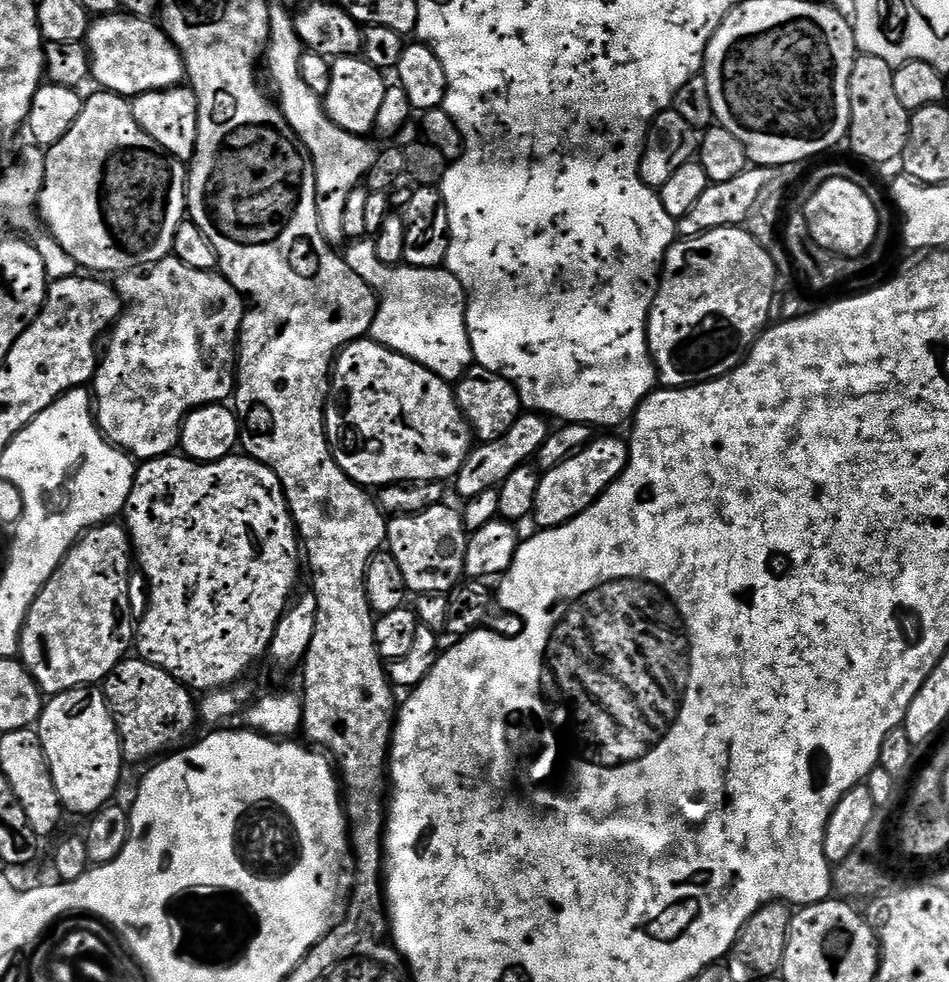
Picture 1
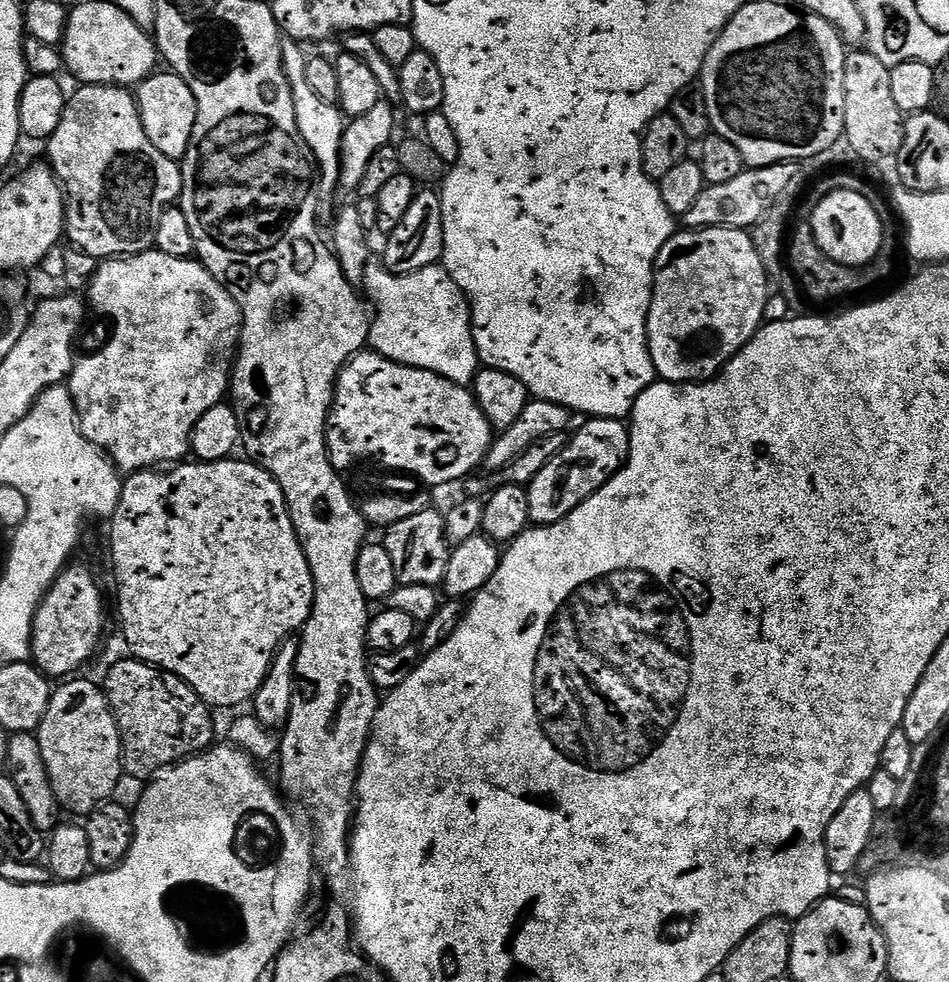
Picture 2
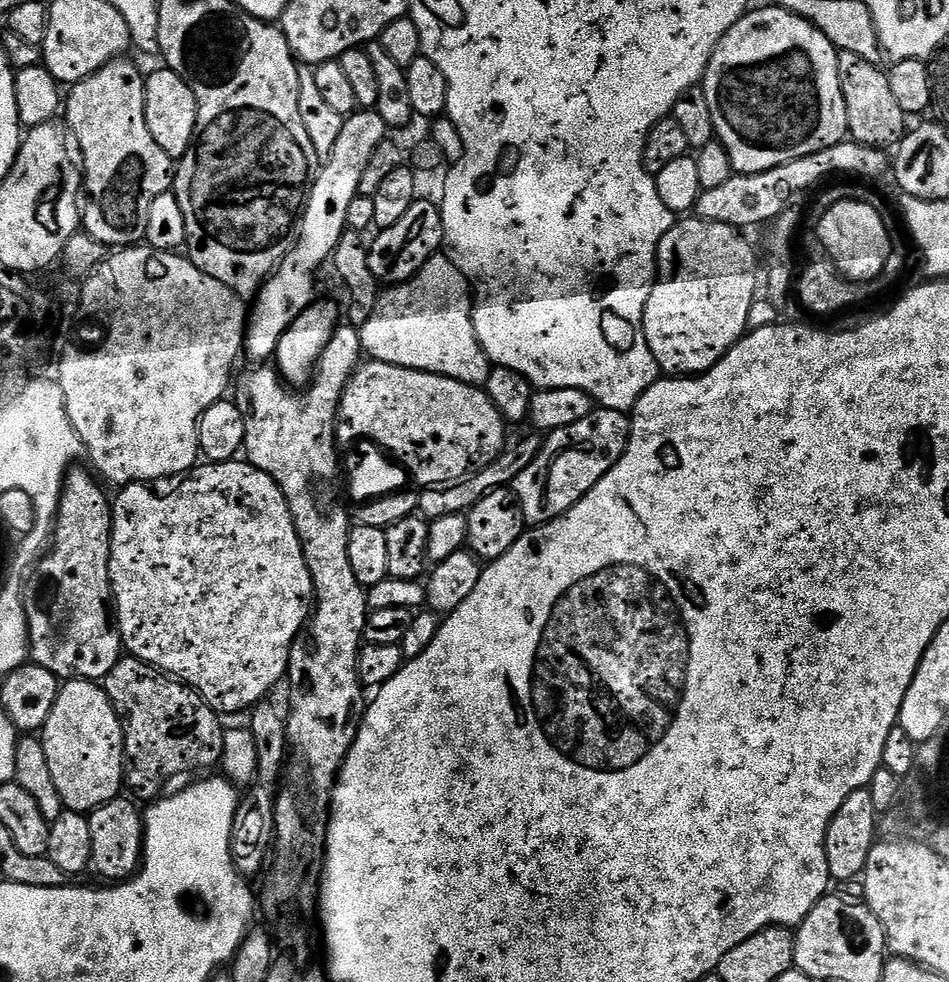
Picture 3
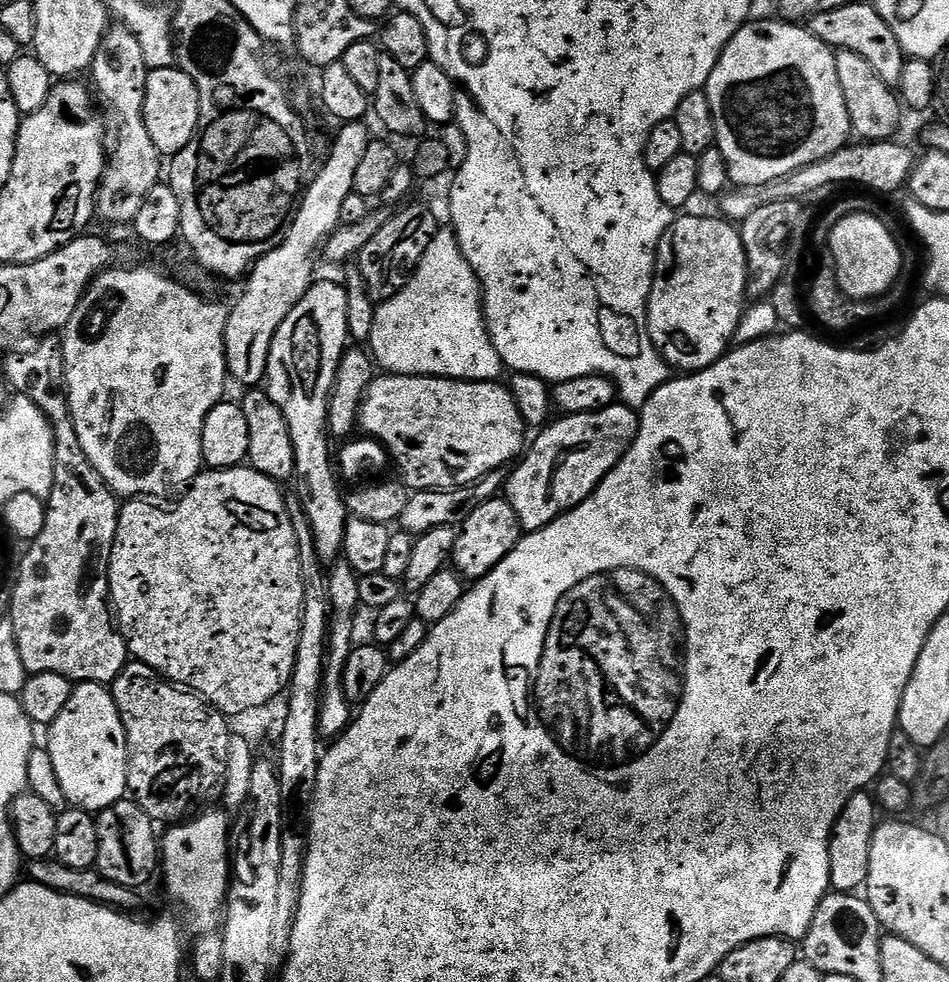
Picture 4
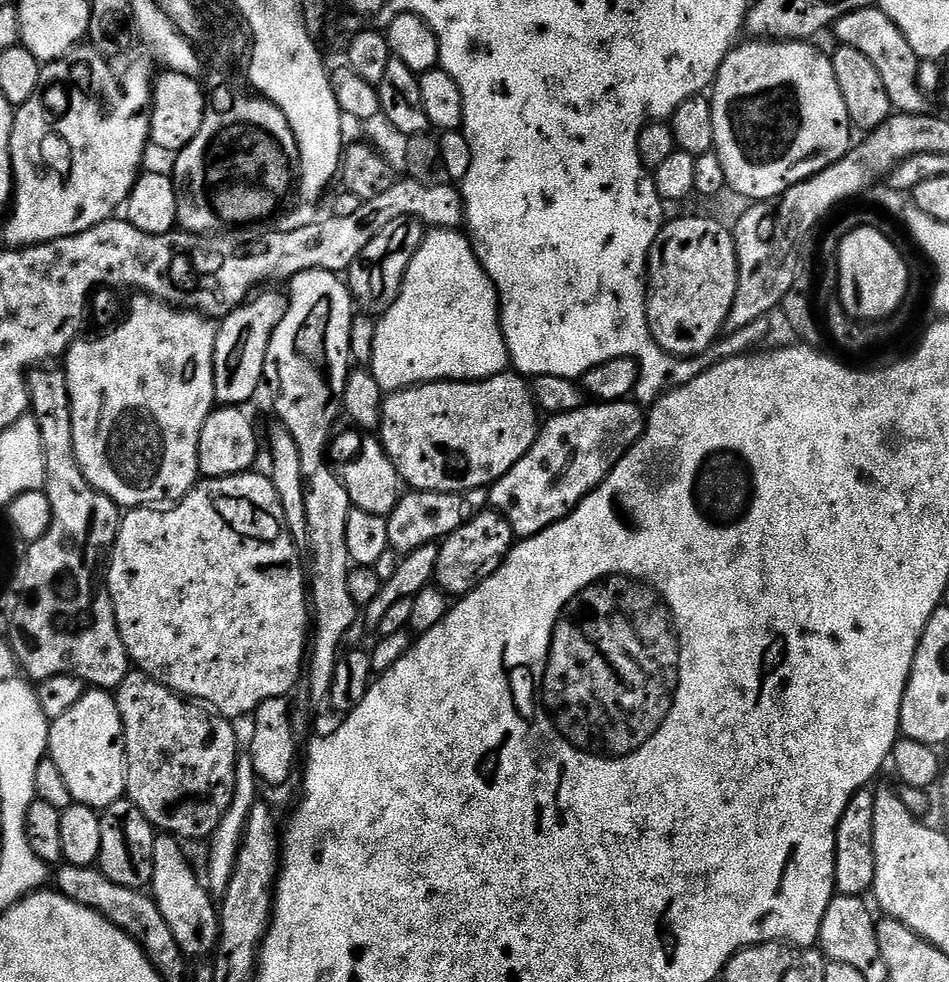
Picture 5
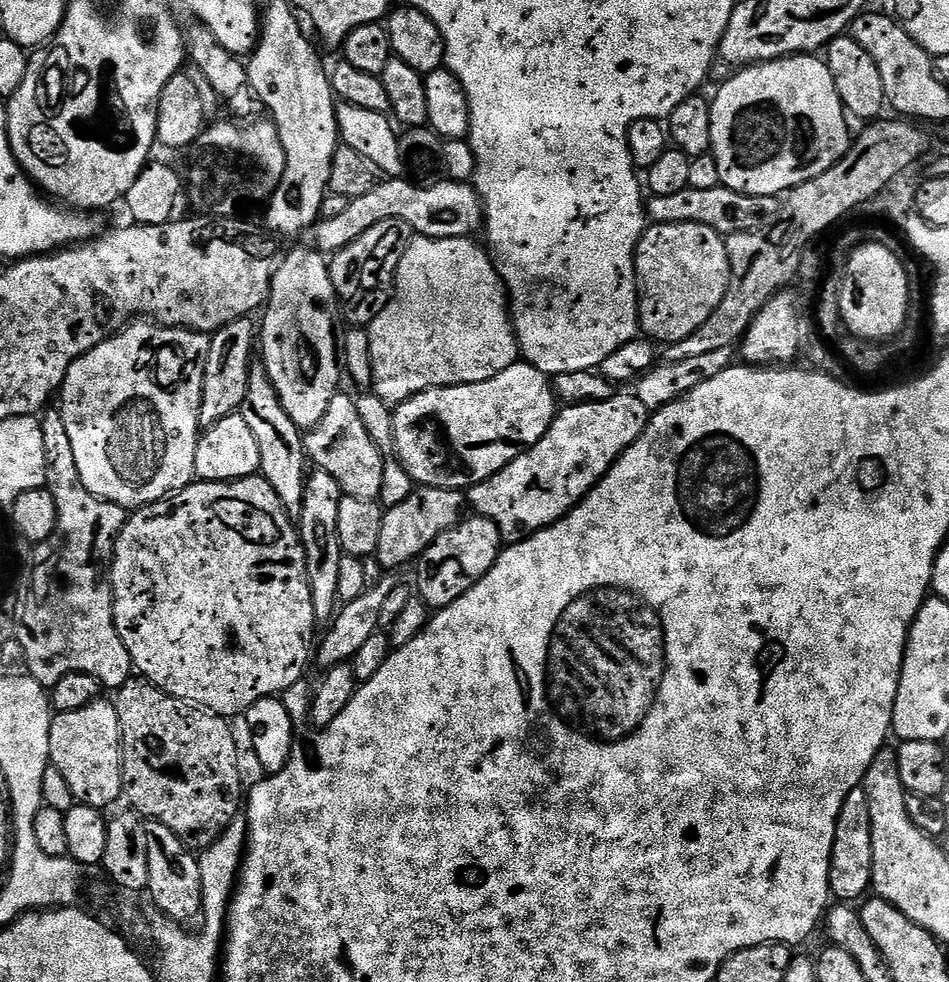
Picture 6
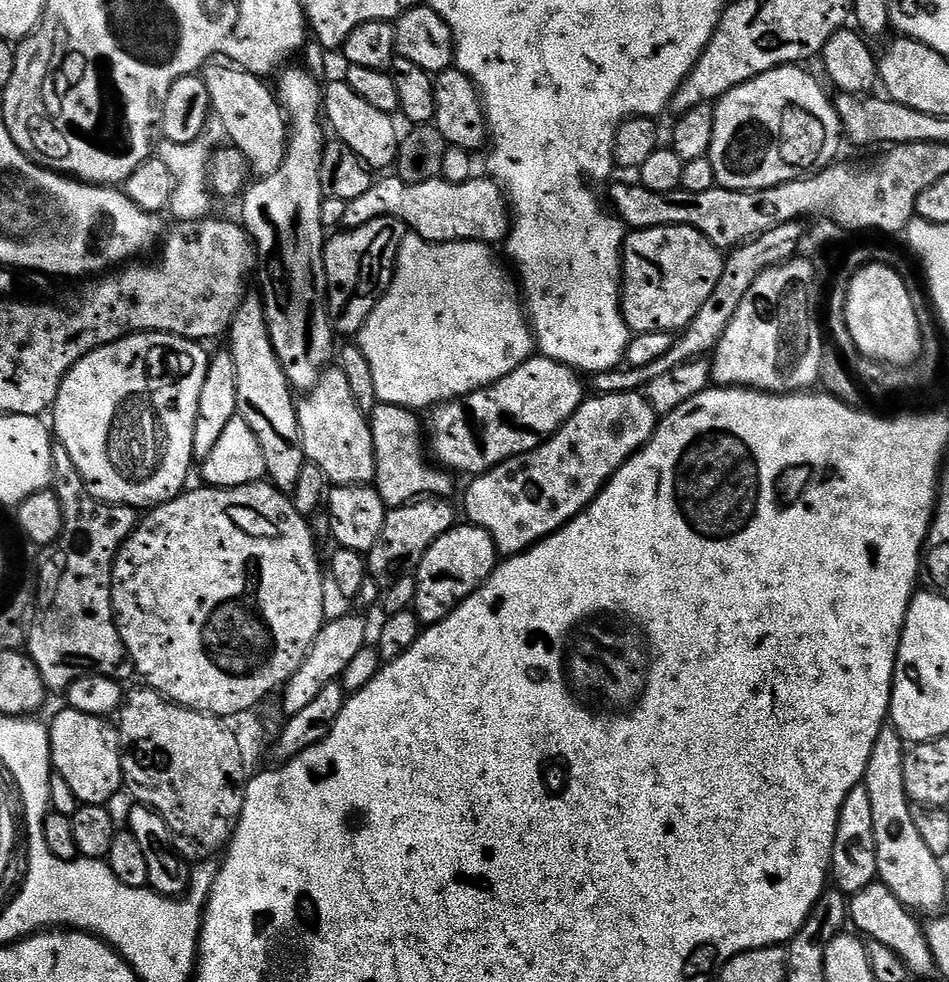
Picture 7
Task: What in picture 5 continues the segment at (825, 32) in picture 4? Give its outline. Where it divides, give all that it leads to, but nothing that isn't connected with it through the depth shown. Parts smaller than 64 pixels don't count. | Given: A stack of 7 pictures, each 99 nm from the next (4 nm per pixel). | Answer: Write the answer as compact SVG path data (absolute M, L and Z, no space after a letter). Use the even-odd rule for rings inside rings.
M880 7L863 8L846 14L836 21L835 32L843 47L858 50L866 54L870 62L874 62L874 70L882 74L882 82L886 82L886 94L890 94L890 102L896 112L922 114L929 111L929 97L920 88L919 83L921 59L910 46L910 42L906 42L902 30L894 26L894 22Z

